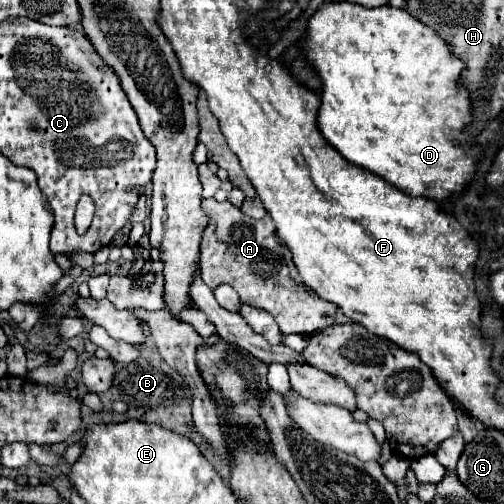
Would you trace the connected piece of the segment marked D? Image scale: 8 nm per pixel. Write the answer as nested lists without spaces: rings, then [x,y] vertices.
[[[338,1],[338,3],[324,3],[318,11],[314,11],[310,15],[310,19],[306,21],[306,29],[302,33],[300,39],[300,49],[302,55],[306,59],[306,63],[318,73],[320,81],[322,81],[322,105],[318,111],[318,129],[324,135],[324,139],[350,163],[364,167],[380,177],[384,177],[388,183],[396,185],[398,189],[404,189],[406,193],[412,195],[422,195],[422,197],[432,197],[434,201],[444,201],[448,199],[452,193],[462,191],[466,187],[466,183],[470,183],[470,179],[474,177],[474,159],[480,155],[480,151],[476,149],[476,139],[468,137],[462,133],[464,125],[470,123],[472,115],[470,115],[470,105],[468,105],[468,93],[464,89],[458,89],[458,77],[460,71],[464,69],[464,63],[456,57],[452,57],[448,45],[444,45],[444,41],[440,41],[440,37],[436,37],[436,33],[432,33],[432,29],[428,29],[424,23],[416,21],[414,17],[410,17],[404,9],[396,9],[390,5],[382,5],[382,7],[364,7],[364,5],[356,5],[356,3],[348,3],[348,1]]]

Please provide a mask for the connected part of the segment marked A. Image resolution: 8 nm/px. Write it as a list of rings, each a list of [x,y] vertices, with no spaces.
[[[236,211],[234,227],[206,227],[202,233],[200,271],[210,289],[220,283],[228,283],[242,301],[268,311],[278,323],[282,335],[306,335],[330,327],[338,307],[312,293],[312,289],[298,279],[290,263],[288,247],[282,245],[268,215],[264,219],[252,219]]]

